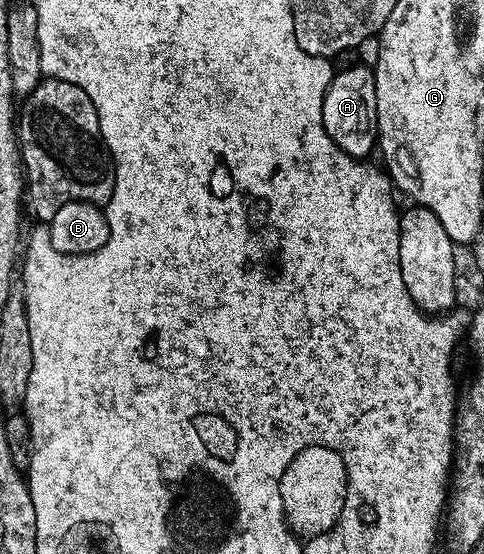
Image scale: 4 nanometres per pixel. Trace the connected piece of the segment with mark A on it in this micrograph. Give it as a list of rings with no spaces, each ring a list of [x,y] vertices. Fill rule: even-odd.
[[[370,65],[351,66],[332,77],[323,97],[323,127],[325,132],[351,158],[368,157],[370,150],[377,146],[379,129],[377,128],[377,88],[375,71]]]

